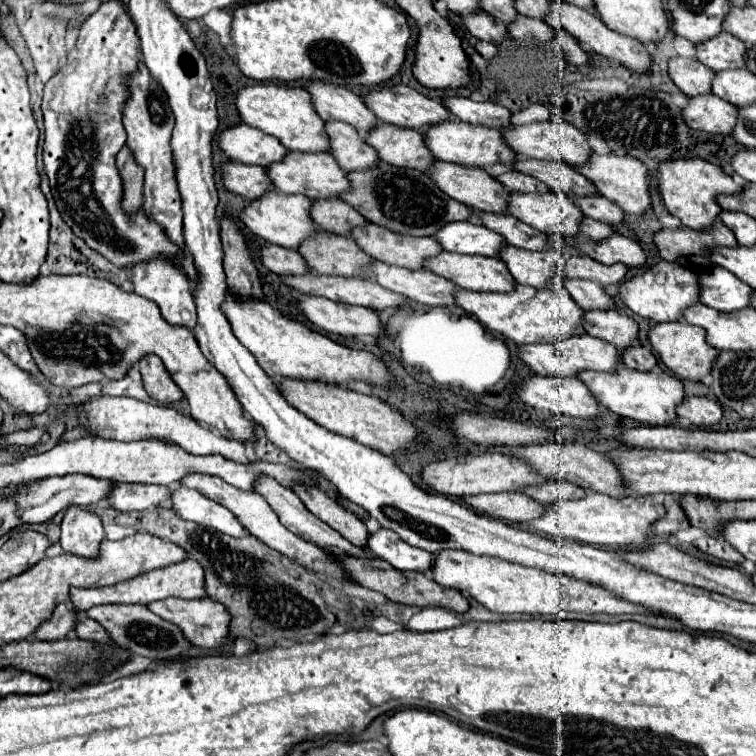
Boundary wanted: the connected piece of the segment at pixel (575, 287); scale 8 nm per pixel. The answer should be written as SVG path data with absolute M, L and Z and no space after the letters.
M553 278L553 290L555 288L565 288L575 302L583 310L615 310L613 298L601 288L597 282L589 280L569 280L569 278Z

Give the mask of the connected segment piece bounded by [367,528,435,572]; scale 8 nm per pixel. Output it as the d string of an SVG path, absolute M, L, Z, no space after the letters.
M379 528L377 532L371 532L367 538L367 548L381 560L387 560L397 570L417 570L425 572L433 564L433 554L425 552L421 548L409 546L403 542L393 530Z

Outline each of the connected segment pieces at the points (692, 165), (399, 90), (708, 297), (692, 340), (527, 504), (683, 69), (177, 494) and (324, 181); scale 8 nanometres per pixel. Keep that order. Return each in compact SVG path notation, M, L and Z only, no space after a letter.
M701 158L673 160L673 162L663 162L659 166L659 192L661 192L661 198L667 210L673 216L677 216L683 222L683 226L693 228L693 230L711 230L721 214L717 196L719 194L741 194L741 188L743 186L735 184L733 178L723 172L721 166L701 160Z
M409 86L377 88L363 100L379 120L401 128L425 130L427 126L451 120L445 104L431 100Z
M721 266L701 274L701 304L719 312L737 312L751 306L753 288Z
M667 322L667 324L657 324L649 330L649 340L655 348L655 352L661 356L663 364L673 370L675 376L683 378L683 380L703 380L705 376L711 374L713 364L719 356L719 352L707 344L705 340L705 330L701 330L699 326L687 324L687 322Z
M497 492L497 494L481 494L473 498L463 498L467 506L481 514L489 514L493 518L503 518L509 522L529 524L531 520L545 514L545 504L525 496L521 492Z
M671 58L669 60L669 74L675 82L675 86L687 94L689 98L711 94L711 84L715 72L703 66L699 60L693 58Z
M189 488L173 490L171 504L181 514L183 520L197 522L201 526L213 528L213 530L233 536L233 538L249 536L249 532L235 518L235 514L231 514L225 506L219 506L217 502L197 494L197 490L189 490Z
M291 152L285 156L283 162L275 162L275 166L267 168L267 174L269 174L277 192L303 194L313 200L339 198L339 194L351 190L351 182L347 178L347 172L337 164L337 160L331 152L319 152L319 154Z

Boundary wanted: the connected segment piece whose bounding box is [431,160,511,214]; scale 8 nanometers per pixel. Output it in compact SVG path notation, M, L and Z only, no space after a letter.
M439 162L431 170L431 178L453 200L463 202L479 212L509 214L509 190L489 176L485 170L469 170L467 166L449 166Z

